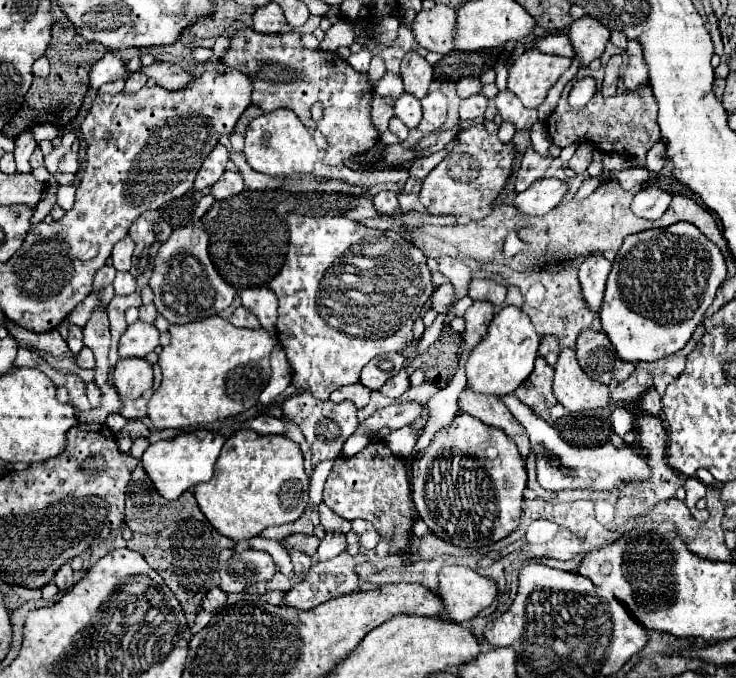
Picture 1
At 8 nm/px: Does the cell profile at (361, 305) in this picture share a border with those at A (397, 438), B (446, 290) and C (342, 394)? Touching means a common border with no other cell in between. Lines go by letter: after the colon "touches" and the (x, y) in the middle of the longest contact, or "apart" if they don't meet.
A: apart
B: touches (431, 295)
C: touches (340, 387)

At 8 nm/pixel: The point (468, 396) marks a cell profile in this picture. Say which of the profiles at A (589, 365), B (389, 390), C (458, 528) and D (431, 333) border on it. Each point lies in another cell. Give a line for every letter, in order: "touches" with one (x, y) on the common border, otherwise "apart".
A: apart
B: apart
C: touches (486, 423)
D: apart

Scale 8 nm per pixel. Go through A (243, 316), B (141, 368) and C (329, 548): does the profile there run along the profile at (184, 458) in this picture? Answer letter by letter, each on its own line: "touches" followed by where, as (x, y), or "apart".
A: apart
B: apart
C: apart

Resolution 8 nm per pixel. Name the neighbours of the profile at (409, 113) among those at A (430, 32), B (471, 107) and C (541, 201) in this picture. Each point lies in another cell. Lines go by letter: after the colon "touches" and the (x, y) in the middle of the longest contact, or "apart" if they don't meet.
A: apart
B: apart
C: apart

